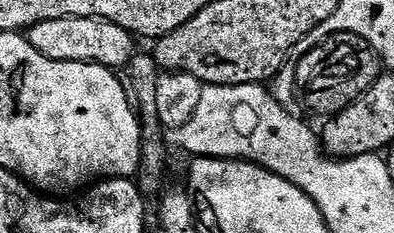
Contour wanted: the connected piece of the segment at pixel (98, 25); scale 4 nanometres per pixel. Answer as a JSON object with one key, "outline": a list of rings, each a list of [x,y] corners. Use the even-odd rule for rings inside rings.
{"outline":[[[103,18],[44,20],[30,27],[28,37],[32,48],[36,48],[36,52],[48,56],[53,62],[95,62],[111,68],[126,68],[130,65],[131,56],[136,53],[135,39],[130,31]]]}

